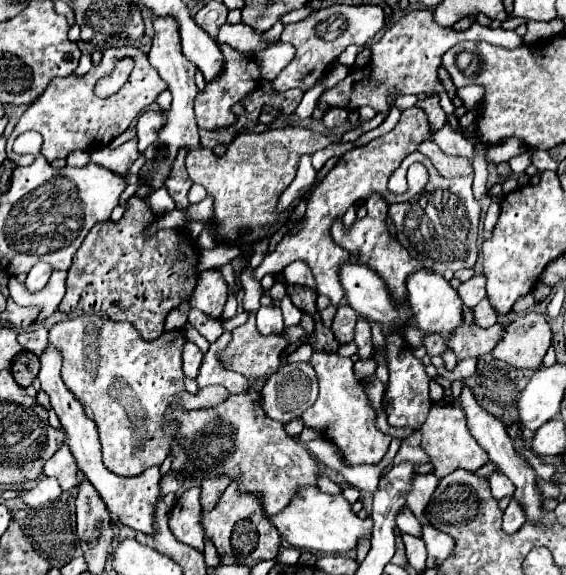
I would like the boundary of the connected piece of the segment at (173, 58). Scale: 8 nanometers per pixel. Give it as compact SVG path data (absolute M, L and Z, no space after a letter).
M153 16L153 28L155 28L155 36L153 36L153 46L149 50L149 62L151 66L159 72L159 76L169 84L171 90L172 101L171 110L167 114L163 114L165 118L165 126L159 130L159 140L147 148L145 156L147 156L147 164L141 168L139 172L139 180L135 184L129 184L125 190L133 190L131 194L135 194L135 190L139 188L139 184L145 180L147 186L151 186L153 190L161 188L169 176L171 164L177 156L179 148L189 148L191 144L199 144L199 136L197 136L197 124L195 124L195 114L193 114L193 102L197 96L197 86L195 86L195 74L197 68L183 56L181 52L181 40L179 40L179 28L177 28L177 20L167 18L167 16Z

